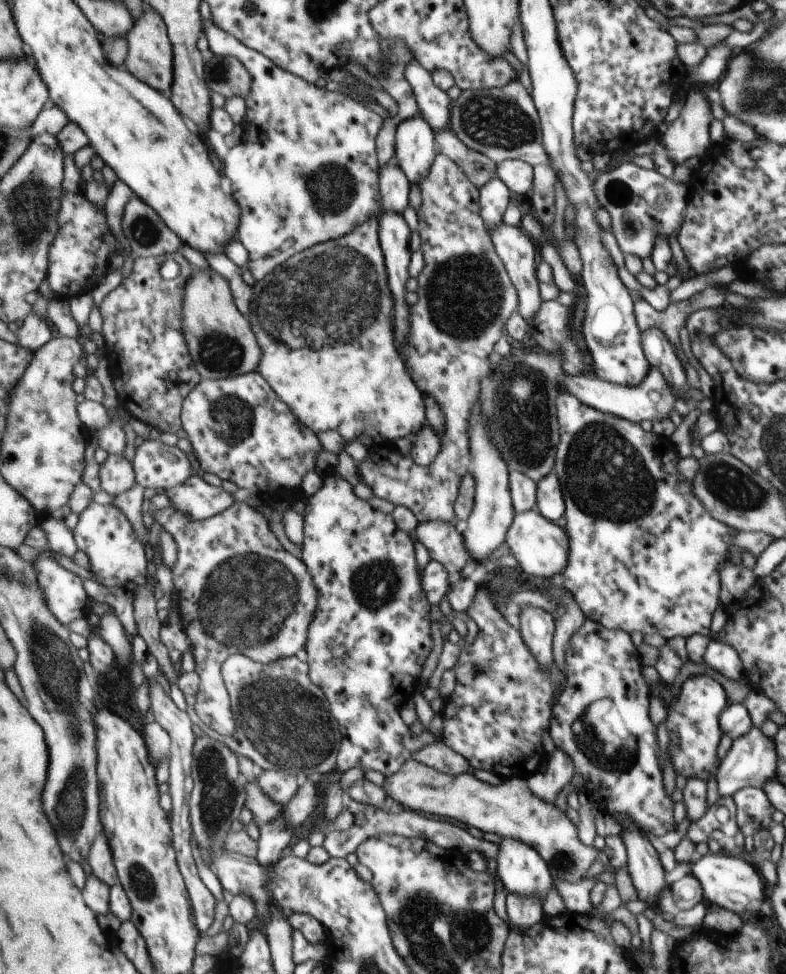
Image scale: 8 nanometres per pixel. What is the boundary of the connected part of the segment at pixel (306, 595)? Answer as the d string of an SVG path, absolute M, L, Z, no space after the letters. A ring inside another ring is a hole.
M242 501L235 502L220 515L202 521L192 521L173 506L150 508L156 522L171 533L178 544L178 561L171 572L175 588L180 592L180 622L194 642L193 654L198 664L195 671L201 678L195 712L202 722L218 734L235 734L238 726L232 698L222 677L224 662L235 653L251 656L260 663L304 655L309 625L318 605L316 584L306 562L295 558L281 546L279 538L269 528L270 522L265 514Z

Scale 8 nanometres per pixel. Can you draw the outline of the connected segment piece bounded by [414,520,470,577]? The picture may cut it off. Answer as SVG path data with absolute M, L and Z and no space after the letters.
M438 520L421 523L414 536L425 548L430 558L444 564L452 577L456 577L470 554L464 547L461 524Z

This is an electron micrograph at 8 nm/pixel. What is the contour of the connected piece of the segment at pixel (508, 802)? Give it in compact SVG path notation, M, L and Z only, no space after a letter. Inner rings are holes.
M409 759L404 767L383 782L384 788L397 805L420 813L439 814L455 818L465 826L473 826L483 832L493 832L502 839L515 839L529 845L545 860L552 878L576 883L588 875L587 870L597 857L598 850L579 842L577 831L565 813L553 803L537 798L526 784L526 780L513 777L498 785L489 785L469 772L455 776L439 772L423 762Z

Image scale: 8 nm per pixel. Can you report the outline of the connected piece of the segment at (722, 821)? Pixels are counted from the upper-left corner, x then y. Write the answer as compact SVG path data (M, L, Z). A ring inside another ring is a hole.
M732 795L717 798L698 821L689 823L685 836L696 845L698 842L706 842L707 836L713 830L720 830L729 838L738 831Z

